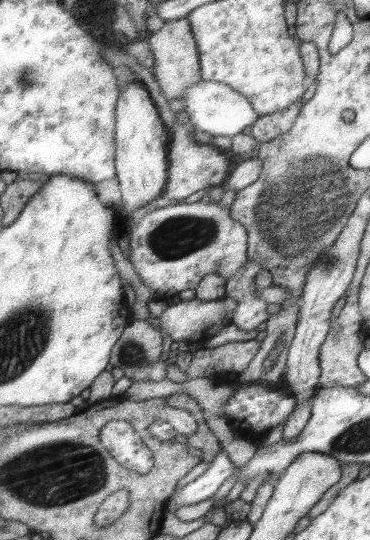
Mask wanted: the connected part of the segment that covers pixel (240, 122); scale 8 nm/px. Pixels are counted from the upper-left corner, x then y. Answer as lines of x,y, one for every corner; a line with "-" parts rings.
200,81
198,85
190,87
186,91
186,97
182,99
182,103
184,103
182,111
186,111
190,115
196,129
200,129
204,133
210,133
212,137
218,137
218,135
236,137
238,133
248,131
250,125
254,125
262,117
254,109
254,103
248,97
244,97
232,85
218,83
218,81

